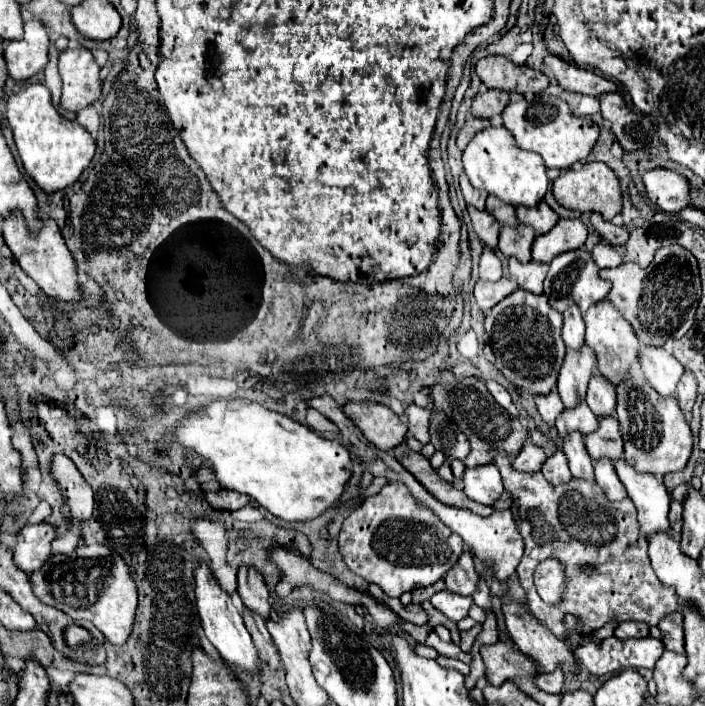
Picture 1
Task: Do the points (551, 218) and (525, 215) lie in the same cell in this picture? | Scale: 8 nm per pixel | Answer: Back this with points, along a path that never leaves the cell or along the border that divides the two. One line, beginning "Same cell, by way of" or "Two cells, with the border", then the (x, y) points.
Same cell, by way of (539, 222)

